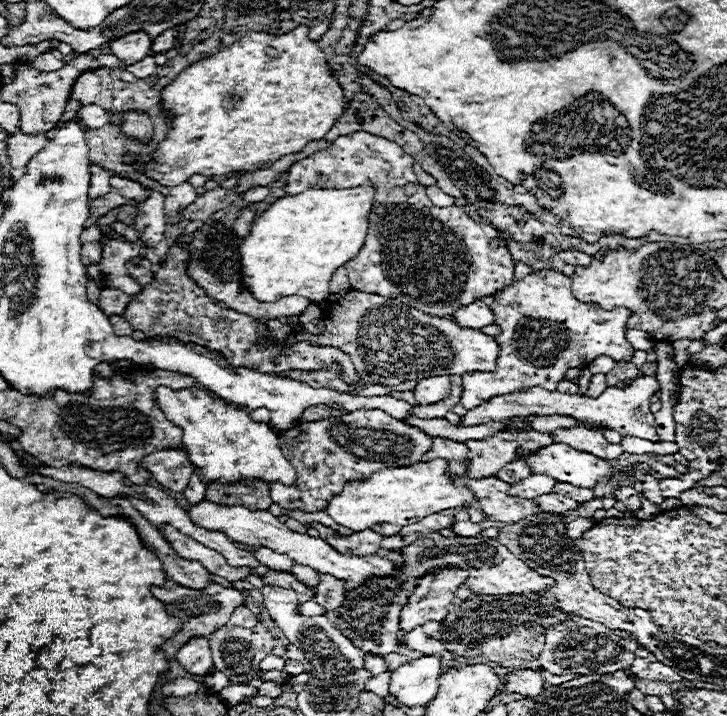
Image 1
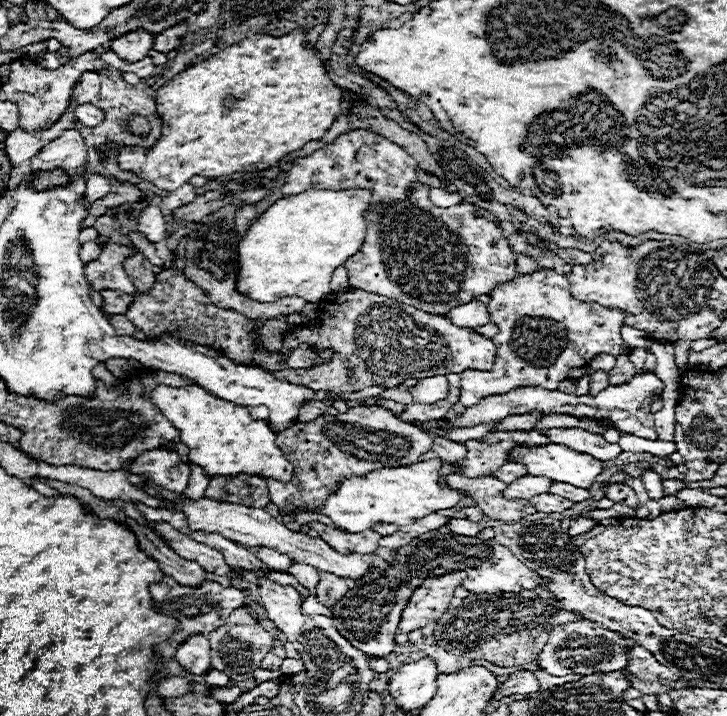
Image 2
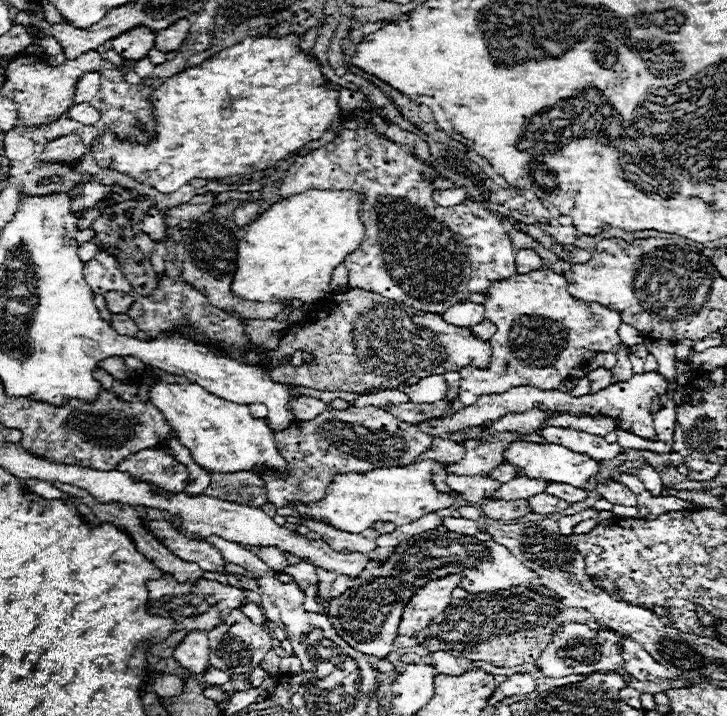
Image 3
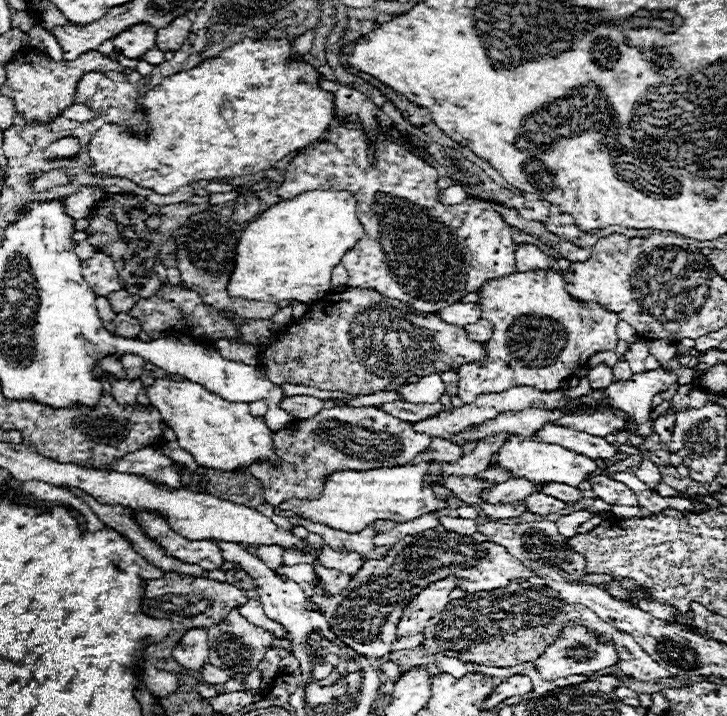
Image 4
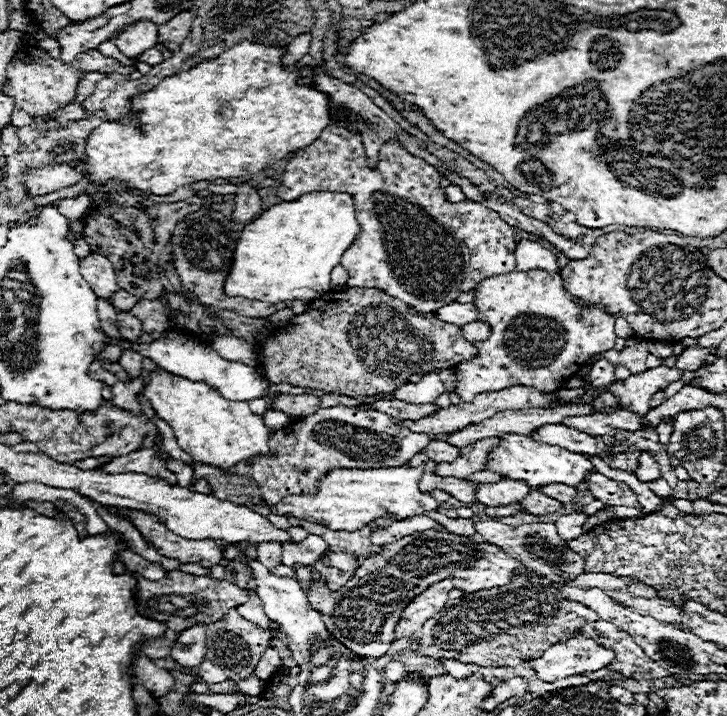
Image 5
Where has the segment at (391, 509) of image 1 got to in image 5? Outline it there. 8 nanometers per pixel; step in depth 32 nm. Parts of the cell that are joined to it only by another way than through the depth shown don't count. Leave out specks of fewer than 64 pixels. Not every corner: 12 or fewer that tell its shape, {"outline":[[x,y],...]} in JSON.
{"outline":[[336,468],[278,514],[360,530],[440,508],[416,468]]}

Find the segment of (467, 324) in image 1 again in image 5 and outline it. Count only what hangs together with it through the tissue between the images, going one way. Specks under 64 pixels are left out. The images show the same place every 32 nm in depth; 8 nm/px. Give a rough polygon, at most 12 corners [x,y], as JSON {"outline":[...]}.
{"outline":[[454,302],[436,312],[448,324],[464,326],[478,320],[474,304]]}

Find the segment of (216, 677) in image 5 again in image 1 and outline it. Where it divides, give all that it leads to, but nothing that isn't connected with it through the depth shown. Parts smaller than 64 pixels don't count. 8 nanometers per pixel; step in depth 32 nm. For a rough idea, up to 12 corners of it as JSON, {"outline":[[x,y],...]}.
{"outline":[[212,670],[204,676],[210,692],[220,692],[230,680],[224,672]]}

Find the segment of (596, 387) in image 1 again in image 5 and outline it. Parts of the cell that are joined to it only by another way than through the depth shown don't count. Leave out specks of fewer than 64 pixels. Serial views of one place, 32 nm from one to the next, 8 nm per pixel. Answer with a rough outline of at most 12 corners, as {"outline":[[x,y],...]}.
{"outline":[[598,360],[590,372],[594,388],[610,386],[614,378],[614,366],[606,360]]}

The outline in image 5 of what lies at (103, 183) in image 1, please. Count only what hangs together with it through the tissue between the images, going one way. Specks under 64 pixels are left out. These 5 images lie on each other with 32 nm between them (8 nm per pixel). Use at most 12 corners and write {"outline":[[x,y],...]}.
{"outline":[[80,192],[74,198],[56,202],[70,220],[86,216],[92,194]]}

